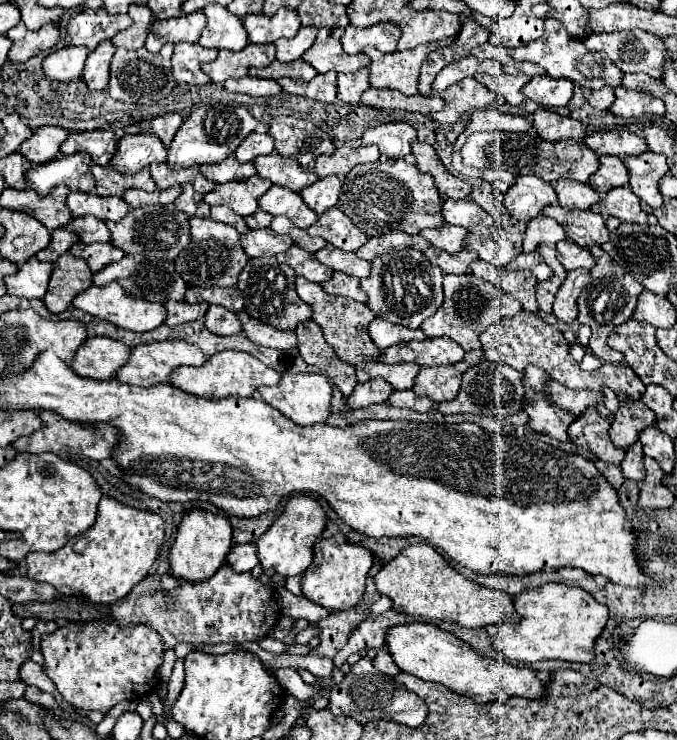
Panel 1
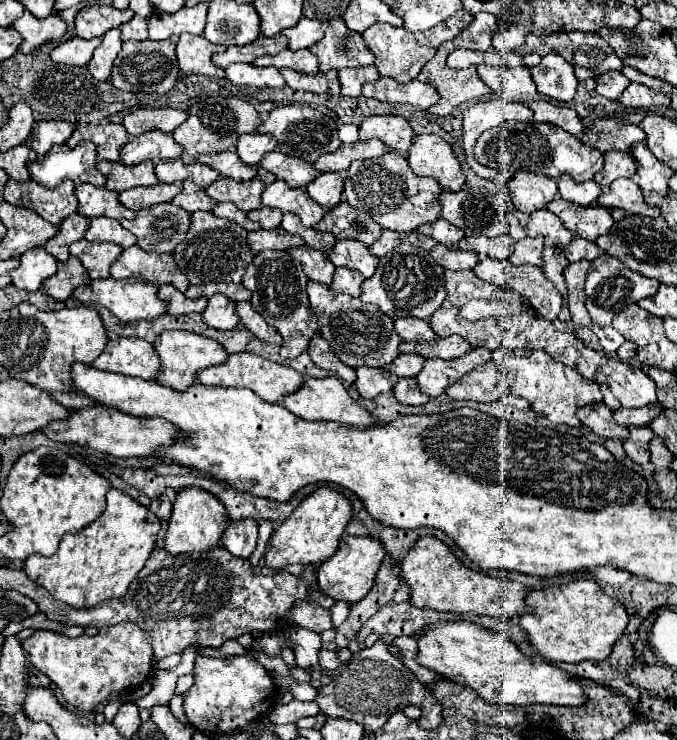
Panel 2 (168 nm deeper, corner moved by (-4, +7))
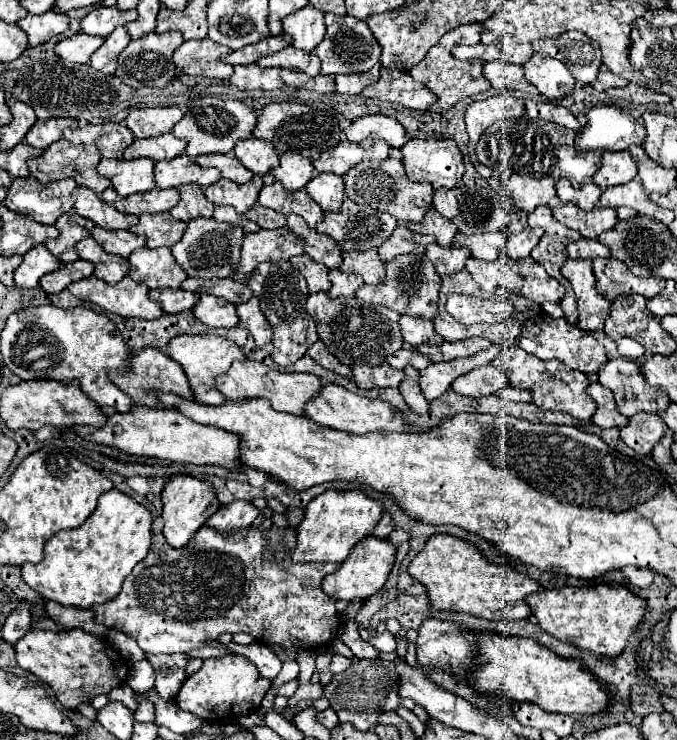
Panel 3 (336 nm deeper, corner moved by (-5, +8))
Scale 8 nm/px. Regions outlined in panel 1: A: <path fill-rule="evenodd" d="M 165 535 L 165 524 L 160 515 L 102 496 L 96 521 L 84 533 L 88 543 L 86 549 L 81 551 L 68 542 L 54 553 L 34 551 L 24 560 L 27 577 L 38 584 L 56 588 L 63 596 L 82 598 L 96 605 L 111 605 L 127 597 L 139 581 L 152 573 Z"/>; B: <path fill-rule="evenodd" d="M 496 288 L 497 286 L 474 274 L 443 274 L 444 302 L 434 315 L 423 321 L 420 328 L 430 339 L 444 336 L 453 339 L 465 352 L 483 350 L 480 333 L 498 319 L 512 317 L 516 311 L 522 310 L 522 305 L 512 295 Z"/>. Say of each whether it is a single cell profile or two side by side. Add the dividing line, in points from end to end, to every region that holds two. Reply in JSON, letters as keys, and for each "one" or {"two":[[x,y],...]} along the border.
{"A":"one","B":"one"}

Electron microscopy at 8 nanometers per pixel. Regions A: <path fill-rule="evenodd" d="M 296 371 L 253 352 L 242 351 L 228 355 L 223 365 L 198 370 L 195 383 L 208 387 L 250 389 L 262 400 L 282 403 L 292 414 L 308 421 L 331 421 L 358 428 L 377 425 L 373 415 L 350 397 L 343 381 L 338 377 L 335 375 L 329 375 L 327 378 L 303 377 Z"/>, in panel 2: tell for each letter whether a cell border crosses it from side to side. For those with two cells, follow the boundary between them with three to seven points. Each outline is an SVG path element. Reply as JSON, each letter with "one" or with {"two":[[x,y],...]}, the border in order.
{"A":{"two":[[304,377],[300,387],[292,393],[288,393],[281,402]]}}

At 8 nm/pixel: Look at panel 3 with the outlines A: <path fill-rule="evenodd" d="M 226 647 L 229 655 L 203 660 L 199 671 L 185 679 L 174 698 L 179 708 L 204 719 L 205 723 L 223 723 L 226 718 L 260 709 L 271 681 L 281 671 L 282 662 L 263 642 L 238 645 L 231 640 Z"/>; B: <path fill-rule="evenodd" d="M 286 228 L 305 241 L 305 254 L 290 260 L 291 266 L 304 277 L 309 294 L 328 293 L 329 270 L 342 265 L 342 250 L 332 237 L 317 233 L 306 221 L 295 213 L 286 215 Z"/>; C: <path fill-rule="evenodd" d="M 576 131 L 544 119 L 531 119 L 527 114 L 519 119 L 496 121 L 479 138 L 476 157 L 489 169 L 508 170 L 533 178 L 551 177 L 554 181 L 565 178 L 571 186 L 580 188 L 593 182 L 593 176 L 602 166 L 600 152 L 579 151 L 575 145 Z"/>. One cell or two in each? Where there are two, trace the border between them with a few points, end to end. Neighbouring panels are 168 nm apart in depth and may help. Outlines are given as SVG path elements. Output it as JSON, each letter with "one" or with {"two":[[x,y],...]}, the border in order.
{"A":{"two":[[230,654],[241,654],[262,676],[272,679]]},"B":{"two":[[305,254],[317,262],[328,270]]},"C":"one"}

